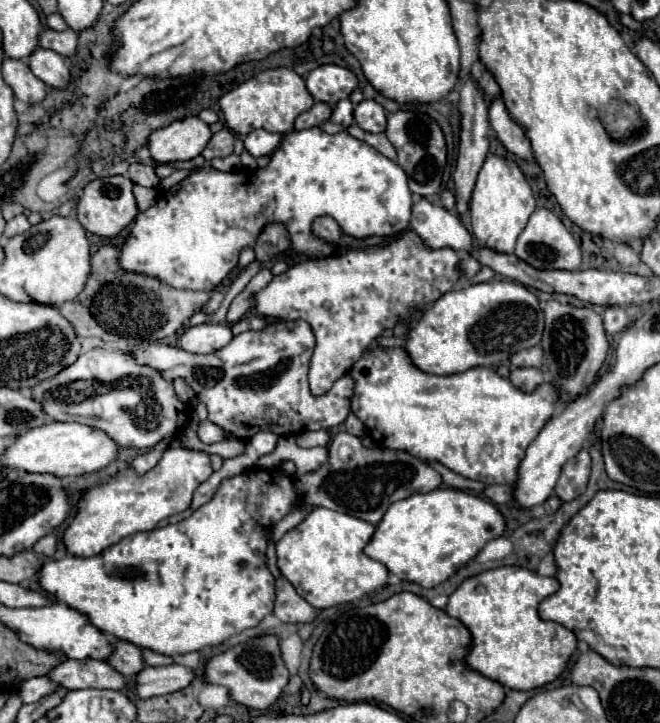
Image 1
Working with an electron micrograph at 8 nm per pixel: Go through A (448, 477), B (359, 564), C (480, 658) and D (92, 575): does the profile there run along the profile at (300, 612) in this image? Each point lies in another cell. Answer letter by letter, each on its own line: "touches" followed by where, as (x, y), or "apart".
A: apart
B: touches (298, 593)
C: apart
D: touches (274, 594)

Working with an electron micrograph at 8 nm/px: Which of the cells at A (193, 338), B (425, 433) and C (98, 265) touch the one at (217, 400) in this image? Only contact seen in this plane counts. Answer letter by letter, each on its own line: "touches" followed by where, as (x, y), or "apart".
A: touches (204, 353)
B: touches (352, 391)
C: touches (143, 343)

